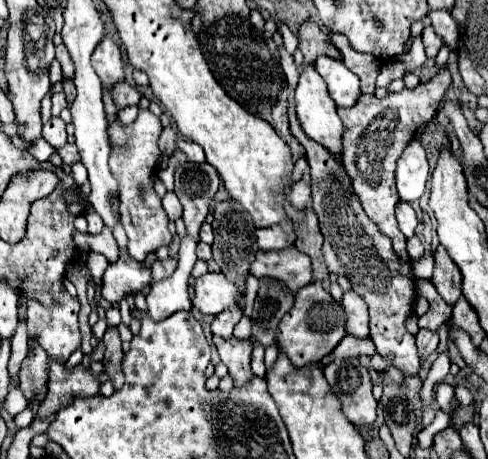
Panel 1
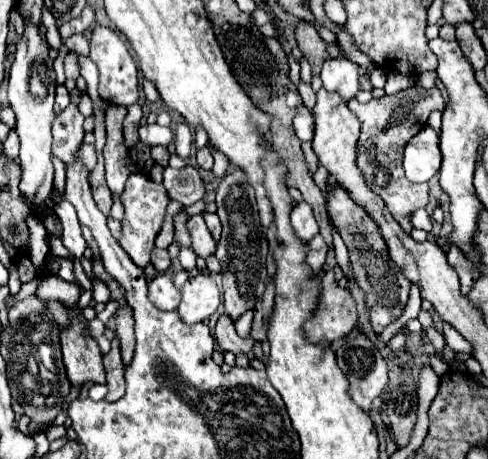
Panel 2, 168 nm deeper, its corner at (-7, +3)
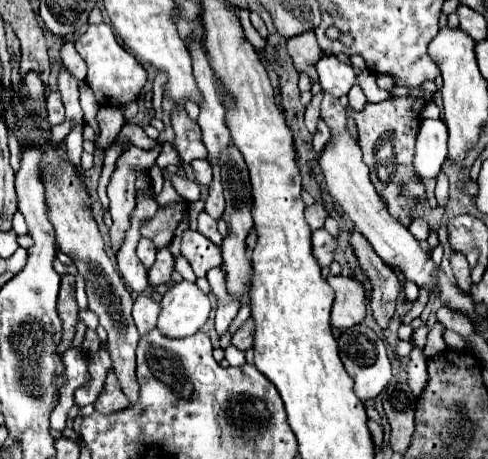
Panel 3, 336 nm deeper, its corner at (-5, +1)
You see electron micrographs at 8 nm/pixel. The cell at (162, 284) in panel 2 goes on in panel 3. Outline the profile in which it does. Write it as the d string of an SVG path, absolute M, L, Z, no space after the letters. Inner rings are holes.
M138 295L136 303L134 303L134 321L136 321L136 327L142 333L150 331L152 327L156 327L156 319L158 319L158 307L160 307L160 301L150 297L150 295Z

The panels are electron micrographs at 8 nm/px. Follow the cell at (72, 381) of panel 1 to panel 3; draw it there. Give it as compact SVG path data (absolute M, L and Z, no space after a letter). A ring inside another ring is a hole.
M64 275L60 283L60 295L58 295L58 315L62 319L62 341L58 345L58 353L64 355L68 349L72 349L74 337L76 337L76 323L78 323L78 305L74 297L74 277Z

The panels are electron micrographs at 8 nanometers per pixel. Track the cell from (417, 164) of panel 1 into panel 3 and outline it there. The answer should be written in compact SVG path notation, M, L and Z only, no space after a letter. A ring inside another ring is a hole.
M424 119L416 137L414 147L414 171L416 175L426 179L436 179L442 171L442 165L446 161L446 141L448 131L442 119Z

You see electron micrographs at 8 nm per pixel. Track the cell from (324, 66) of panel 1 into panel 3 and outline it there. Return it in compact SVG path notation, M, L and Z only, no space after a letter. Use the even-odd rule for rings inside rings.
M324 55L318 63L318 77L320 77L320 85L326 93L334 95L334 97L342 97L350 91L350 87L356 83L356 73L350 65L340 63L336 57L332 55Z

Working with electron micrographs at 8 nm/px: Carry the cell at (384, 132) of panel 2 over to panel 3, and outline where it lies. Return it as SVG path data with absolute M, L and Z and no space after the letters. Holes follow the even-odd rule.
M390 97L380 103L368 103L362 111L346 107L346 113L354 119L358 127L358 143L364 153L364 163L370 169L372 185L378 195L386 201L388 211L402 225L412 223L412 207L414 203L422 203L426 199L426 189L422 179L416 177L412 167L414 141L420 127L420 113L426 105L422 97Z

